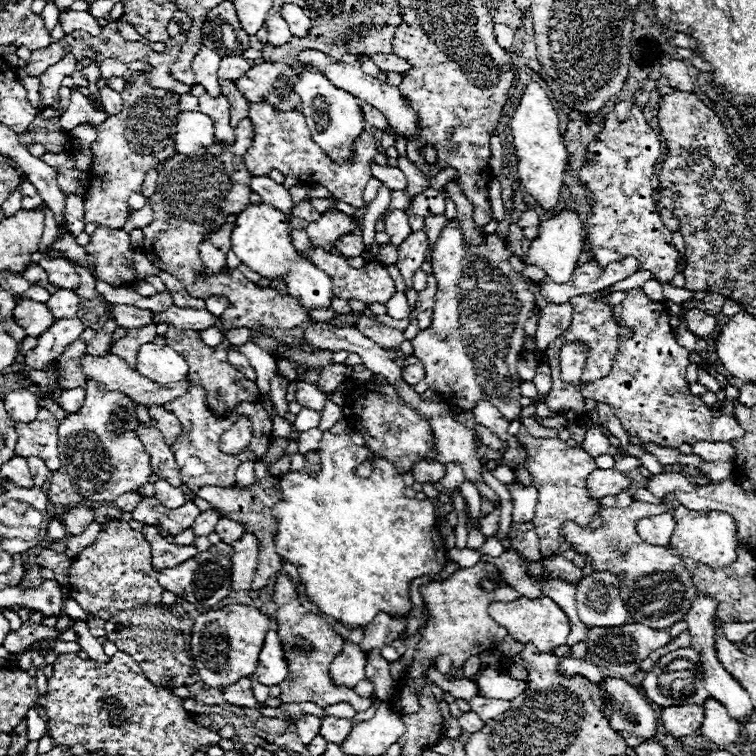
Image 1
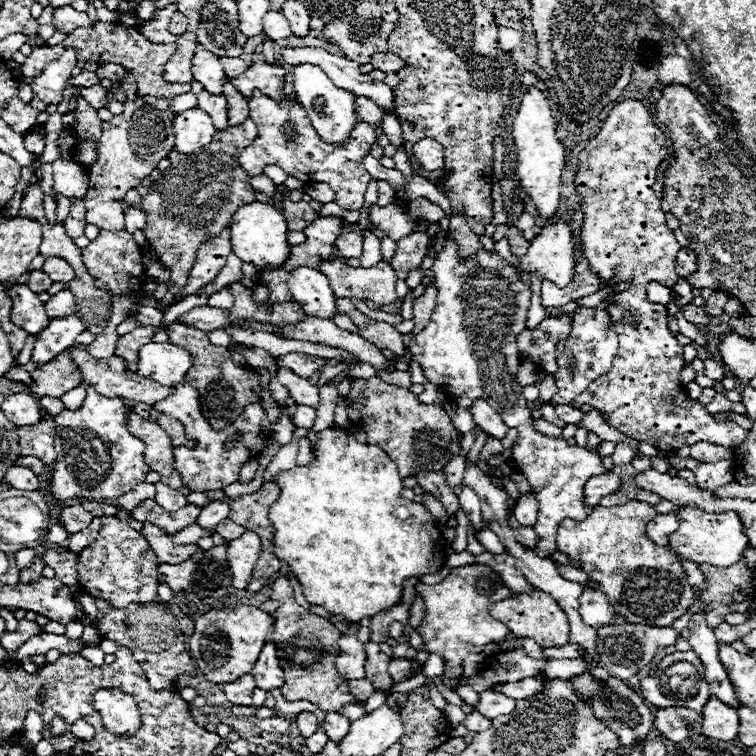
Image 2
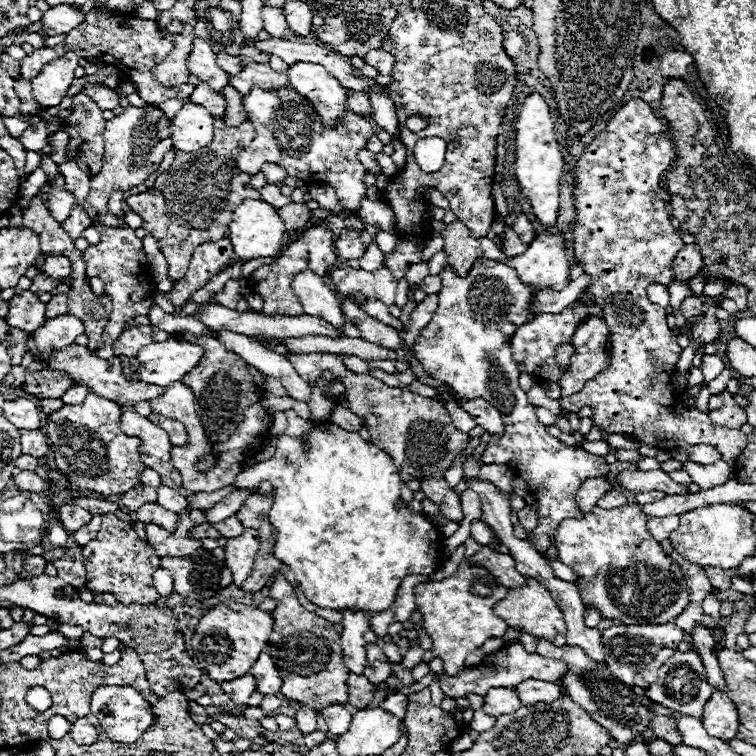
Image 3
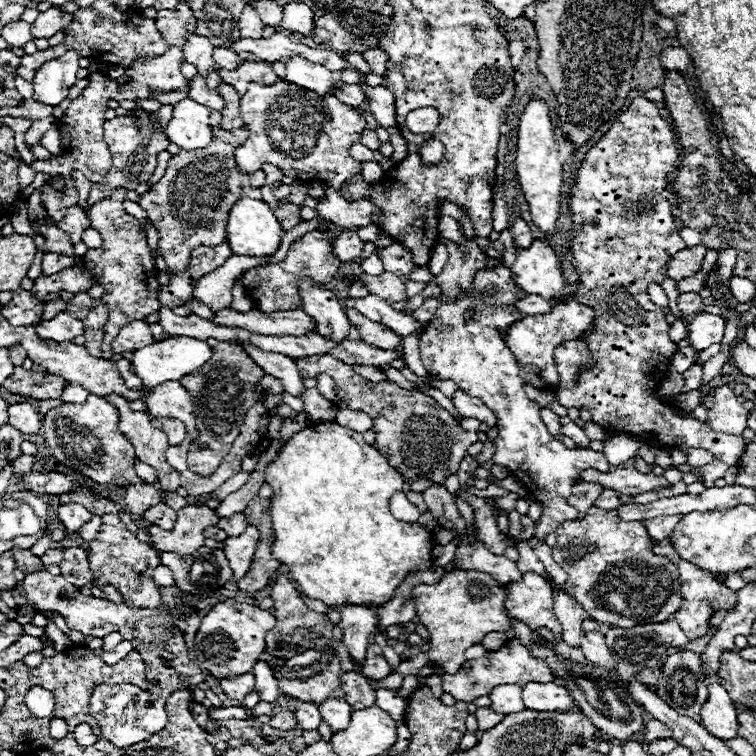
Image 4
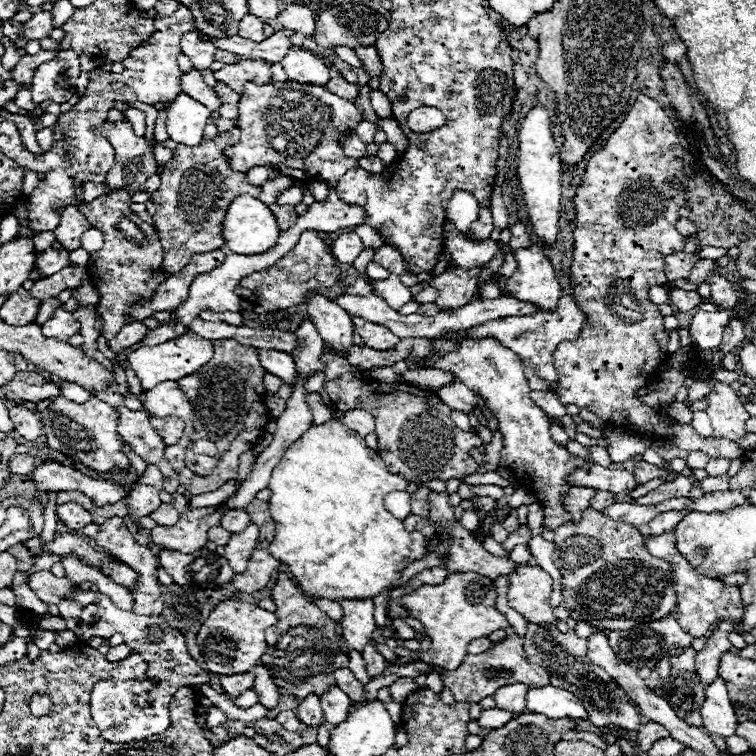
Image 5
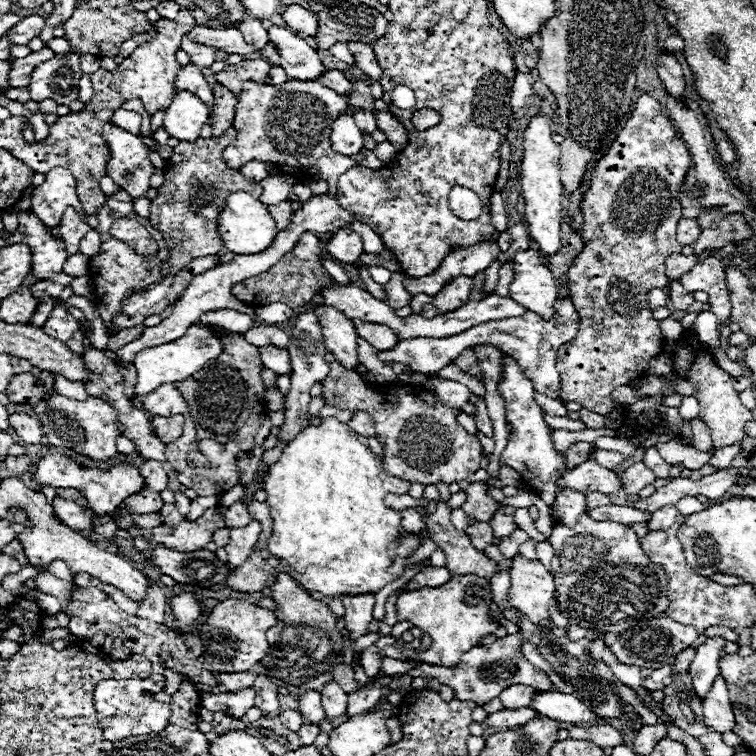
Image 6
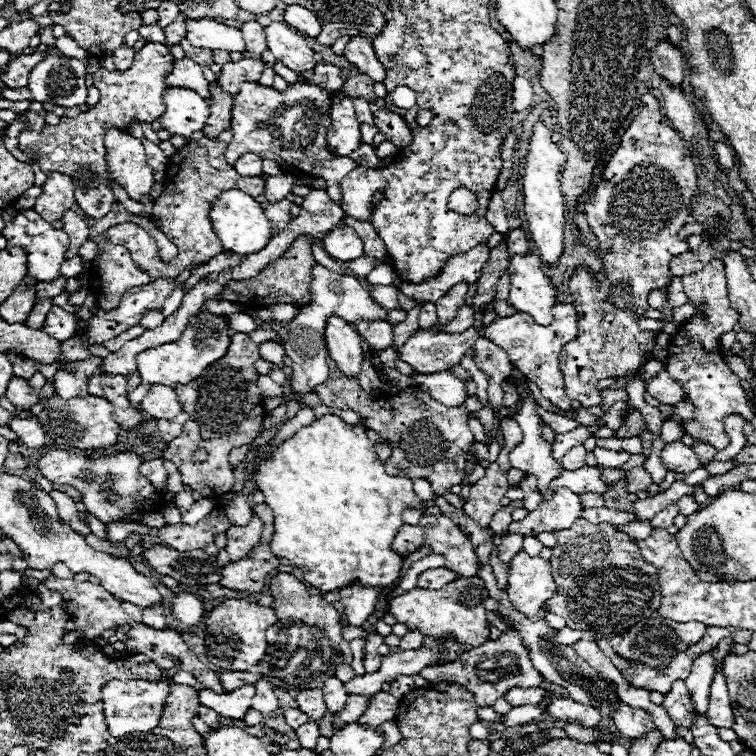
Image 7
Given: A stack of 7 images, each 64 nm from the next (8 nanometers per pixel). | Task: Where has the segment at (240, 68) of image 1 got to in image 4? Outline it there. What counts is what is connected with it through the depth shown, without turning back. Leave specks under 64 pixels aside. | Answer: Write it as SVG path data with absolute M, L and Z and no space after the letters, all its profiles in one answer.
M216 48L214 50L214 60L222 66L222 68L236 68L238 64L242 64L242 60L238 58L236 52L226 50L226 48Z

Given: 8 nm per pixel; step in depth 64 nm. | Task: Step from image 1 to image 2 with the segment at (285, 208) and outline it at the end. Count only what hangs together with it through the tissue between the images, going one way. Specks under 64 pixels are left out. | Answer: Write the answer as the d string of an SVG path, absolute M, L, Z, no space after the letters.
M264 174L252 176L250 178L250 186L256 188L256 192L262 192L262 194L268 194L268 196L274 194L274 182L268 176L264 176Z

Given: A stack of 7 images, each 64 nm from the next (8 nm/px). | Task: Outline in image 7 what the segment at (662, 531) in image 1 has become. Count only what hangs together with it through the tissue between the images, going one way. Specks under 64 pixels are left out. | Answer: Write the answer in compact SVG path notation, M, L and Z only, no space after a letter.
M676 502L674 504L670 504L670 506L666 506L664 510L660 510L652 520L650 520L650 524L652 524L652 528L668 528L670 524L674 524L674 518L678 516L678 506L676 506Z

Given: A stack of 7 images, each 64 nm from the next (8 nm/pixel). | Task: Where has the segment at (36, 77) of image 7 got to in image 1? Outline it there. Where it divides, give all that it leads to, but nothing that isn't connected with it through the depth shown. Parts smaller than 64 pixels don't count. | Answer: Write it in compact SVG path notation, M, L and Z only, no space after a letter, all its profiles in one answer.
M66 54L60 62L52 64L42 76L40 76L40 100L44 106L50 106L58 100L58 90L62 88L62 80L66 76L72 76L76 70L76 58L74 54Z

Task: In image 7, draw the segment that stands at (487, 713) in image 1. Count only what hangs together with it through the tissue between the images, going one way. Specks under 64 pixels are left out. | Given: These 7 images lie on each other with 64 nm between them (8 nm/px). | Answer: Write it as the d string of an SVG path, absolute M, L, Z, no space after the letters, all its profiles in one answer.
M512 688L504 698L514 706L522 706L522 704L540 704L552 696L554 692L546 692L544 688Z

